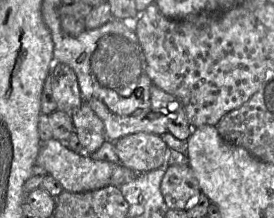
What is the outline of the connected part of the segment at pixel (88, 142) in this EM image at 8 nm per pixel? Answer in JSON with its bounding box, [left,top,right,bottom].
[71,102,107,154]

